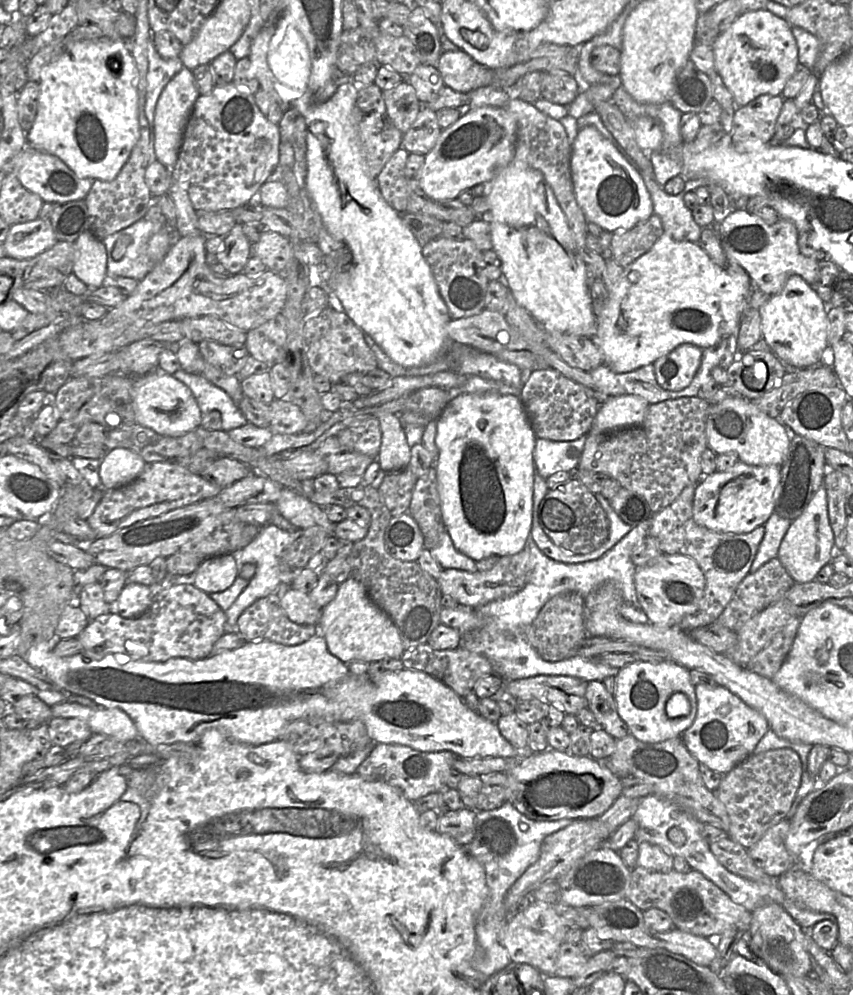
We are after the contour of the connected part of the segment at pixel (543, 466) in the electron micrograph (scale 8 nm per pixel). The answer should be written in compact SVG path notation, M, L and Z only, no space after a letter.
M587 435L573 441L553 441L536 438L534 448L534 463L537 473L547 479L559 471L575 472L579 464L579 457L569 457L571 448L582 453Z

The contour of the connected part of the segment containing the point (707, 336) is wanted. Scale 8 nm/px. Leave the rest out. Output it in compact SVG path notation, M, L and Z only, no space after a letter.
M666 232L642 256L626 266L619 280L608 288L608 298L596 318L593 341L604 356L604 364L616 373L653 364L684 343L702 349L738 333L743 300L749 293L750 277L729 273L715 264L698 243L676 240Z

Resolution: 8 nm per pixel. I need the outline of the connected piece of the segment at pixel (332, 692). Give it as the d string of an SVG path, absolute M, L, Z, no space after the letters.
M319 633L307 641L294 646L283 645L269 640L245 641L235 649L225 650L216 655L209 655L202 659L171 658L166 661L158 662L132 660L131 658L124 658L127 657L125 655L116 654L106 654L101 658L94 658L82 651L72 656L59 657L53 652L53 647L59 640L61 639L54 634L52 639L49 641L43 641L33 645L25 654L24 660L32 668L45 674L60 691L66 694L88 698L101 707L116 708L128 714L137 727L139 733L138 739L143 740L153 749L160 745L197 742L200 737L210 729L218 729L230 739L243 744L260 745L279 739L287 725L294 720L300 718L319 718L339 722L360 720L364 723L372 742L378 744L386 743L406 745L422 752L450 751L457 757L462 758L510 758L516 756L518 753L518 750L502 736L497 723L492 722L481 716L479 713L470 710L464 704L462 697L440 680L425 672L406 668L400 671L385 671L378 680L373 680L370 676L369 678L364 678L353 675L348 670L347 665L328 650L324 636Z

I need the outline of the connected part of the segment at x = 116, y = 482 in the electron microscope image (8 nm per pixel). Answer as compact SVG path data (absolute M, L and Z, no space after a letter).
M114 448L101 459L99 475L103 489L124 486L143 471L146 461L127 448Z

